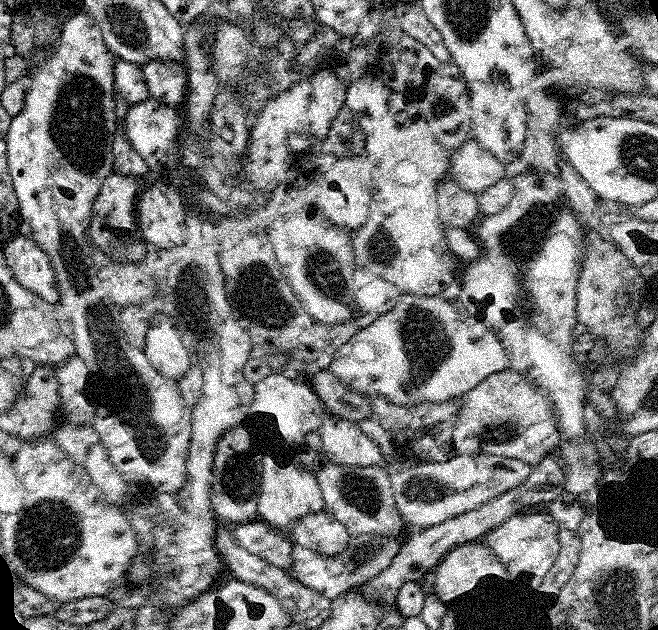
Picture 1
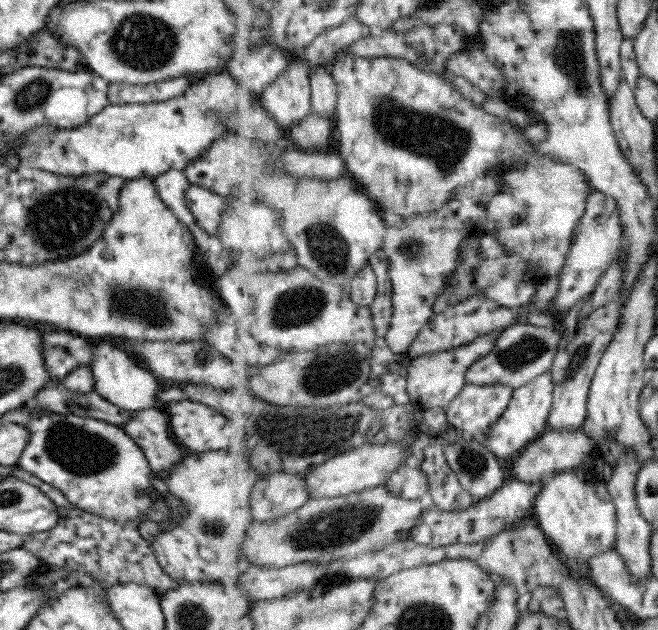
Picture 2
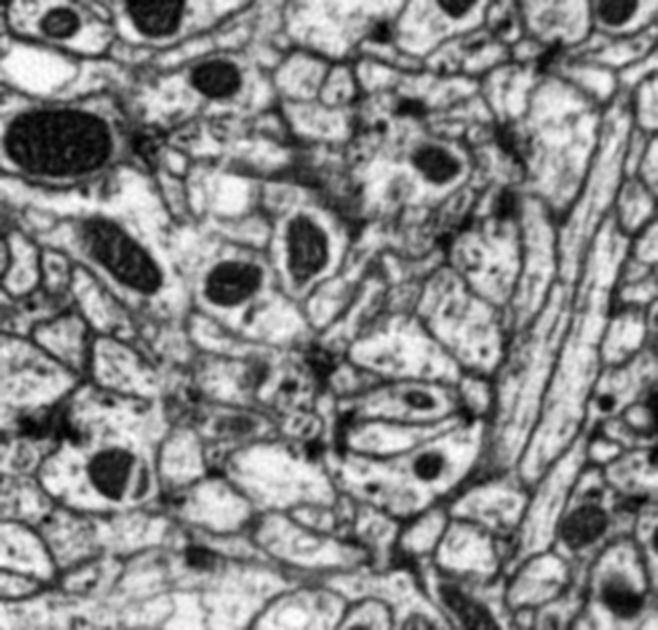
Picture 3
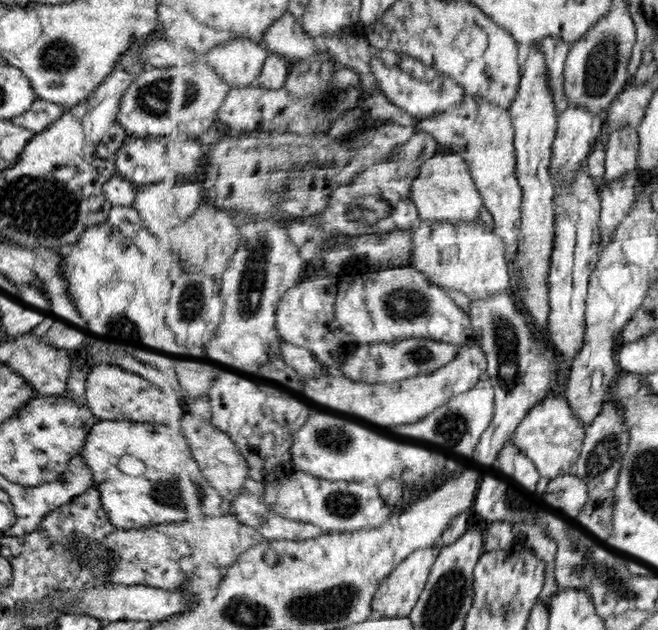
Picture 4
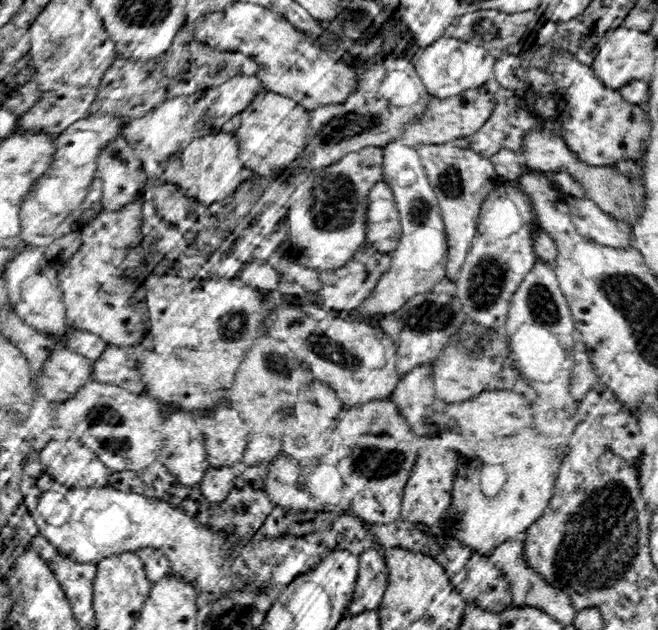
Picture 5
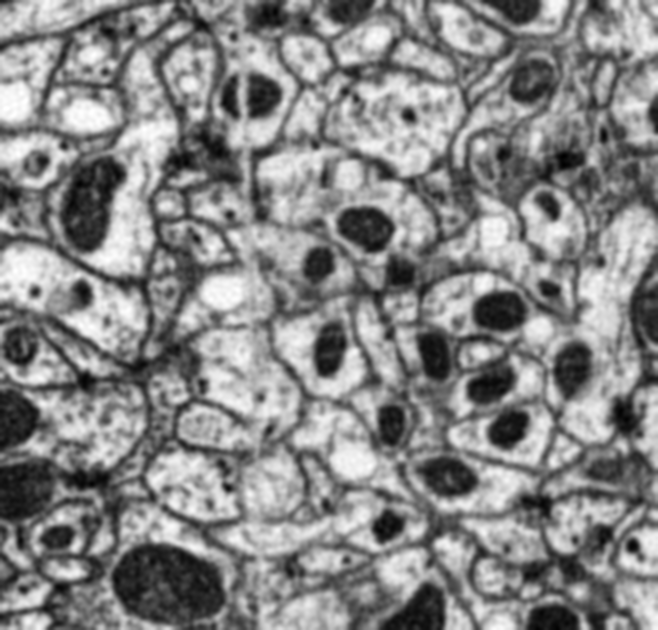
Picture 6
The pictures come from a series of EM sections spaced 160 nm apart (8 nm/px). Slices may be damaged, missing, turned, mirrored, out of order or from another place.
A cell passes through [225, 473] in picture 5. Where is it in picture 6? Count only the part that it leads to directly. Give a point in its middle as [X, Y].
[167, 204]

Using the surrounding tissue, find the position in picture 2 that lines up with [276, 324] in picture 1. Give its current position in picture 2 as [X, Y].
[354, 363]

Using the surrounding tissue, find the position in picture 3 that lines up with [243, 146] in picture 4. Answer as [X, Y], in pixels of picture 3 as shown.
[303, 153]

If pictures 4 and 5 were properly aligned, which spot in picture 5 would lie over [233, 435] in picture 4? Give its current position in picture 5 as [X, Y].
[467, 390]

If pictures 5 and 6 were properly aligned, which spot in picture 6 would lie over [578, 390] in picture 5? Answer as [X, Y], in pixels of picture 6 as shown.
[309, 558]

